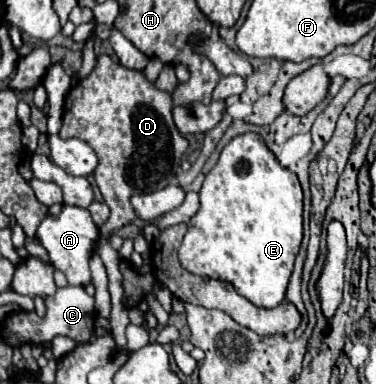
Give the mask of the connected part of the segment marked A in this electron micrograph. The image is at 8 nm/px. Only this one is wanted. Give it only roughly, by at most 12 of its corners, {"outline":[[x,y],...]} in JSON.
{"outline":[[86,208],[46,216],[38,240],[72,286],[90,284],[98,226]]}

